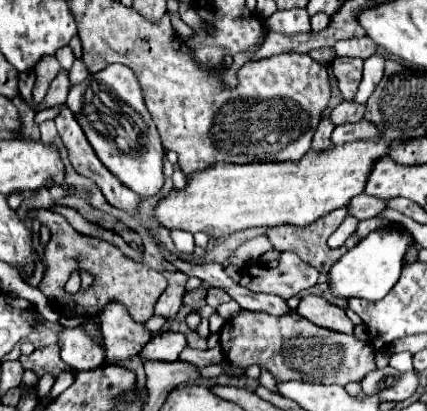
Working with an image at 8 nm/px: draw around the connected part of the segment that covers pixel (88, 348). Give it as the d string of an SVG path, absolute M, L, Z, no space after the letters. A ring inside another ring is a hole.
M61 327L59 341L61 359L75 371L97 369L103 365L103 347L99 347L81 327Z

